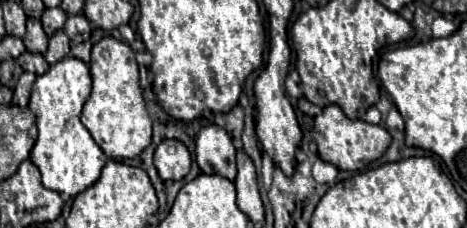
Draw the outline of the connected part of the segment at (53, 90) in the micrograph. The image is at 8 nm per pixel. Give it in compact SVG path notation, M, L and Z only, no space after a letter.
M66 56L66 60L50 66L50 70L38 76L32 86L28 108L36 116L38 140L30 152L30 160L42 174L42 186L64 196L78 196L90 188L108 162L106 154L98 148L90 132L80 122L82 106L88 100L90 90L92 78L88 66L72 56Z

